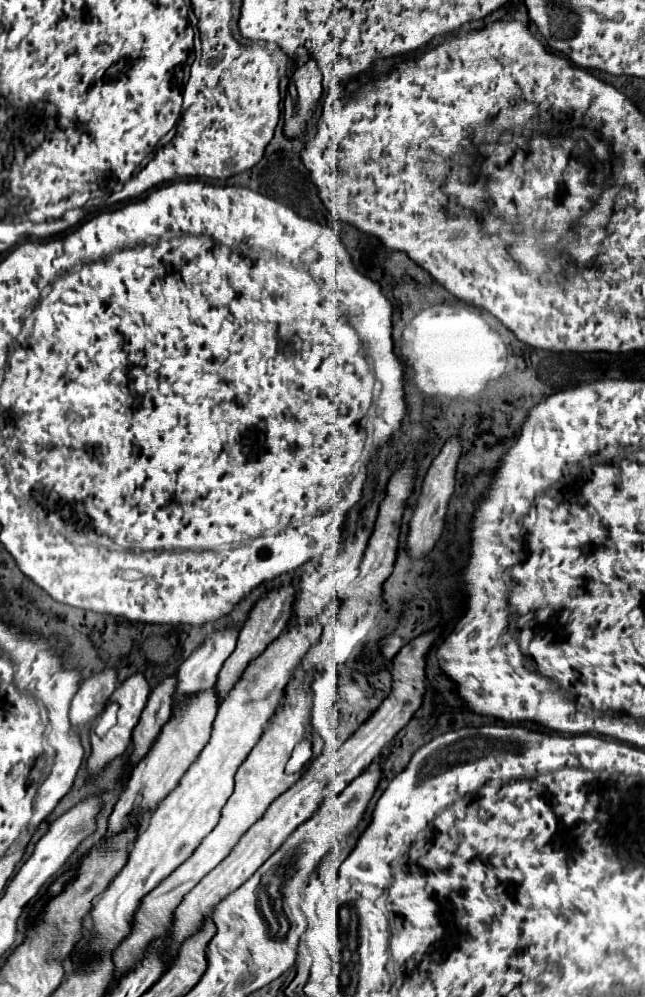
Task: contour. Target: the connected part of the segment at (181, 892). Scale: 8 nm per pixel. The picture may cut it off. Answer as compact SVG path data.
M302 658L298 670L294 672L294 678L286 686L284 702L280 704L278 712L270 718L260 742L252 748L250 756L240 764L240 768L236 772L234 794L228 798L226 806L222 808L218 826L214 828L214 832L210 832L210 836L206 836L206 840L202 840L202 844L196 848L194 856L190 856L190 860L186 860L186 864L182 864L182 868L178 868L178 872L174 872L174 876L168 876L166 880L162 880L162 884L158 884L158 888L154 888L154 892L150 892L150 896L146 896L142 900L142 908L138 908L138 916L134 918L132 936L128 936L118 946L118 952L114 952L114 962L116 962L114 978L122 976L126 970L130 970L142 958L144 948L154 938L158 938L158 934L162 934L166 930L166 926L172 920L172 912L182 902L186 892L190 892L212 868L216 868L216 864L220 864L228 856L228 852L234 848L234 844L240 840L240 836L268 810L268 806L280 794L284 794L294 784L296 776L286 776L284 766L290 760L290 754L296 748L296 744L300 744L308 734L306 726L308 726L308 710L310 710L310 684L314 680L312 670L318 670L320 666L322 666L322 660Z

